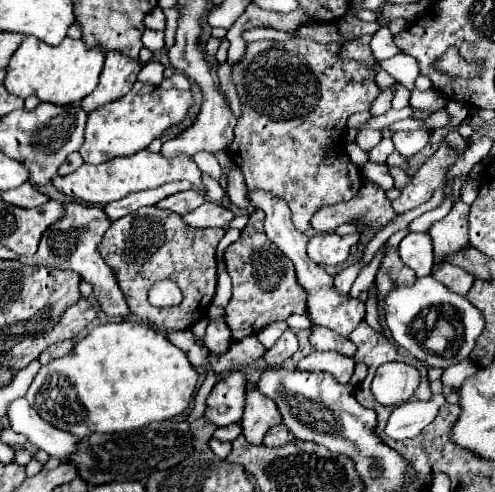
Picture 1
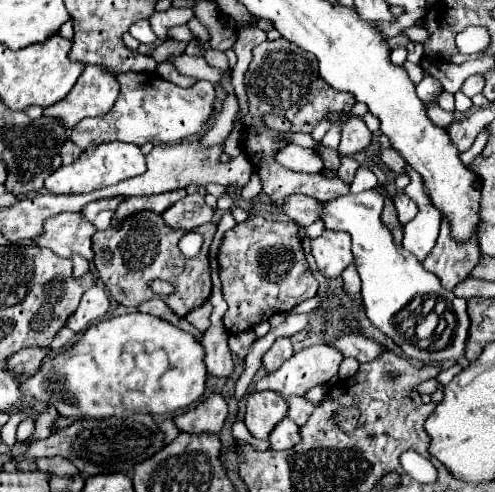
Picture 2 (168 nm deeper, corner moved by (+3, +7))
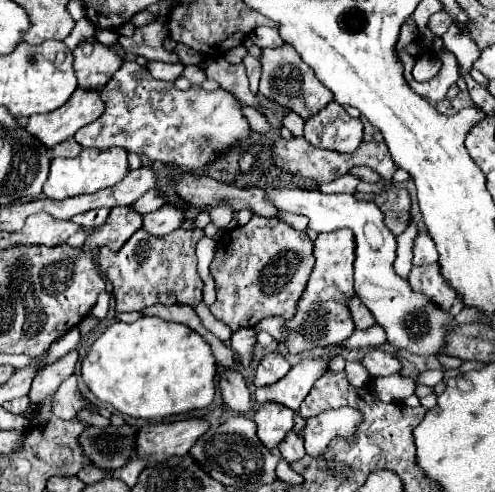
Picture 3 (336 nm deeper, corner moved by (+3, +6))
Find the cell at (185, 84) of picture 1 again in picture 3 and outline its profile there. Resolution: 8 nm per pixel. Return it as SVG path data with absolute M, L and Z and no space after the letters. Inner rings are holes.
M199 64L185 66L185 69L181 73L181 77L187 79L193 86L197 86L206 80L205 73L203 73Z

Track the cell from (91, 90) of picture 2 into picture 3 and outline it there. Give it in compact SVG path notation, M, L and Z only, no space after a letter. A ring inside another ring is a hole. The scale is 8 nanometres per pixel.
M79 87L73 97L61 105L61 109L29 117L25 129L47 147L55 147L57 143L73 137L73 133L83 125L95 121L103 111L105 103L101 101L99 91Z

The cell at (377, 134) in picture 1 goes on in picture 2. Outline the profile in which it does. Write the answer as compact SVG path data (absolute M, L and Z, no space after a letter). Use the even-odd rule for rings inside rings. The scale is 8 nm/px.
M329 112L325 116L333 126L335 124L341 124L341 142L337 146L337 152L339 156L353 156L361 150L365 150L371 142L371 132L369 128L365 126L365 122L357 116L351 116L351 114L345 114L345 112Z

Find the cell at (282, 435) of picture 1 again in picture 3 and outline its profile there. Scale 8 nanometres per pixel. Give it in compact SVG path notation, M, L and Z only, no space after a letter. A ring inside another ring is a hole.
M293 429L293 431L289 431L289 433L287 433L287 437L285 437L285 441L281 441L279 451L281 451L281 455L285 457L285 461L287 461L287 463L301 459L301 457L305 455L303 437L301 437L295 429Z

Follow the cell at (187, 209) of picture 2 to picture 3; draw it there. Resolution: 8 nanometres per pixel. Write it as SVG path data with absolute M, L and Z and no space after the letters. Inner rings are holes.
M167 203L167 205L159 207L157 211L145 215L143 229L161 237L161 235L167 235L167 233L179 229L183 223L185 223L185 209L179 205Z

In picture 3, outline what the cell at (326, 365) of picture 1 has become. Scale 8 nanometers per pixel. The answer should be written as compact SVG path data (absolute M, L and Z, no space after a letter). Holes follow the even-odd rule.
M317 355L317 357L307 357L307 359L299 361L277 383L257 387L255 389L257 403L275 401L275 403L281 403L281 405L297 411L299 405L303 403L305 395L311 391L313 381L317 381L317 377L321 377L321 373L327 371L329 361L331 361L329 355Z

